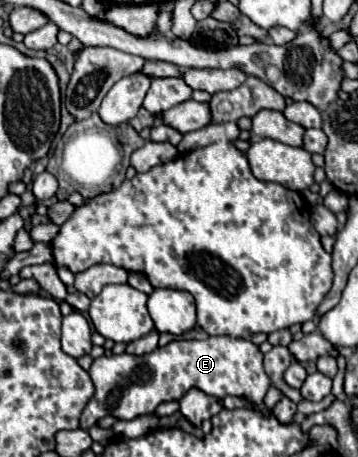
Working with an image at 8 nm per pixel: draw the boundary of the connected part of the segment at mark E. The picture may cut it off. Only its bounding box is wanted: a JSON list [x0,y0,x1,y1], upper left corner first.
[81,336,271,430]

